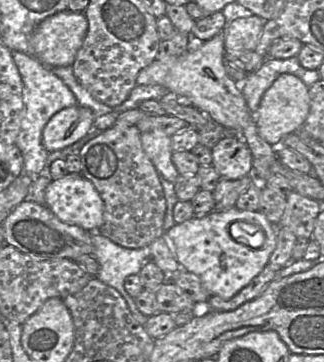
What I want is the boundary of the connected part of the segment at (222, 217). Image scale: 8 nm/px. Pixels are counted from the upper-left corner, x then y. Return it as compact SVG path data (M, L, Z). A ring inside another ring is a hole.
M235 207L226 211L212 211L203 217L196 217L175 224L167 232L176 250L180 268L192 274L211 296L230 299L246 287L264 267L276 248L276 226L269 222L259 211L238 210ZM232 224L246 232L264 233L264 242L260 247L251 247L230 234Z

